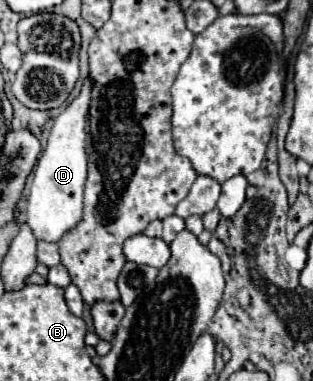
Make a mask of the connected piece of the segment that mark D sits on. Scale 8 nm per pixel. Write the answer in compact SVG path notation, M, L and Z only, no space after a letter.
M92 77L84 79L82 91L78 97L68 103L68 107L54 119L46 151L42 153L38 167L34 171L34 181L28 195L28 225L34 231L36 239L60 241L60 237L74 227L82 217L82 191L86 182L86 127L88 127L88 107Z

